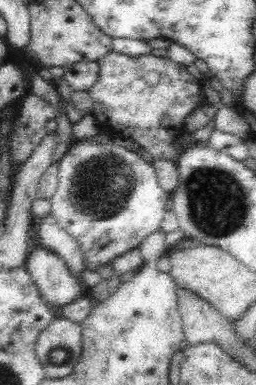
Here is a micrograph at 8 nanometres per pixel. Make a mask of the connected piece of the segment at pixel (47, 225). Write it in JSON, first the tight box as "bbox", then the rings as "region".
{"bbox":[38,213,85,280],"region":[[[46,213],[46,216],[40,218],[38,224],[38,242],[39,246],[54,252],[60,260],[66,263],[66,269],[72,275],[72,278],[79,280],[82,271],[85,271],[84,257],[80,253],[80,246],[76,241],[57,225],[56,219],[52,213]]]}

